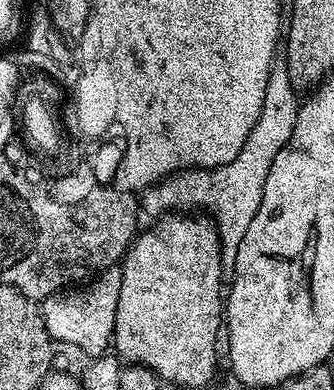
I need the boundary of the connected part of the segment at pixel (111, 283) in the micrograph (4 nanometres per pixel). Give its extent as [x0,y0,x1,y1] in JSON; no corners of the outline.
[39,268,121,358]

